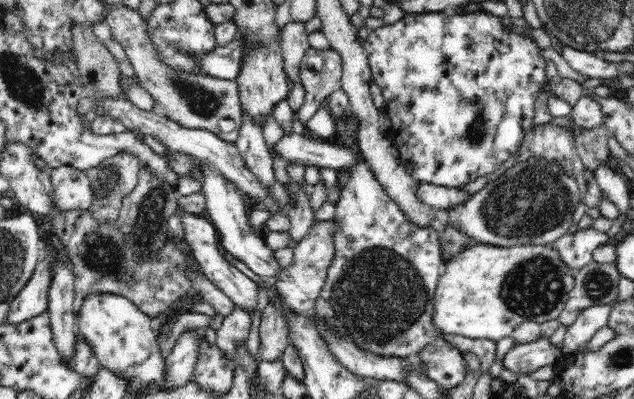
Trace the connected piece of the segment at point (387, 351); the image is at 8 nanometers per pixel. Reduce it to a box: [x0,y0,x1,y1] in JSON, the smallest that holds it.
[315,158,496,375]

